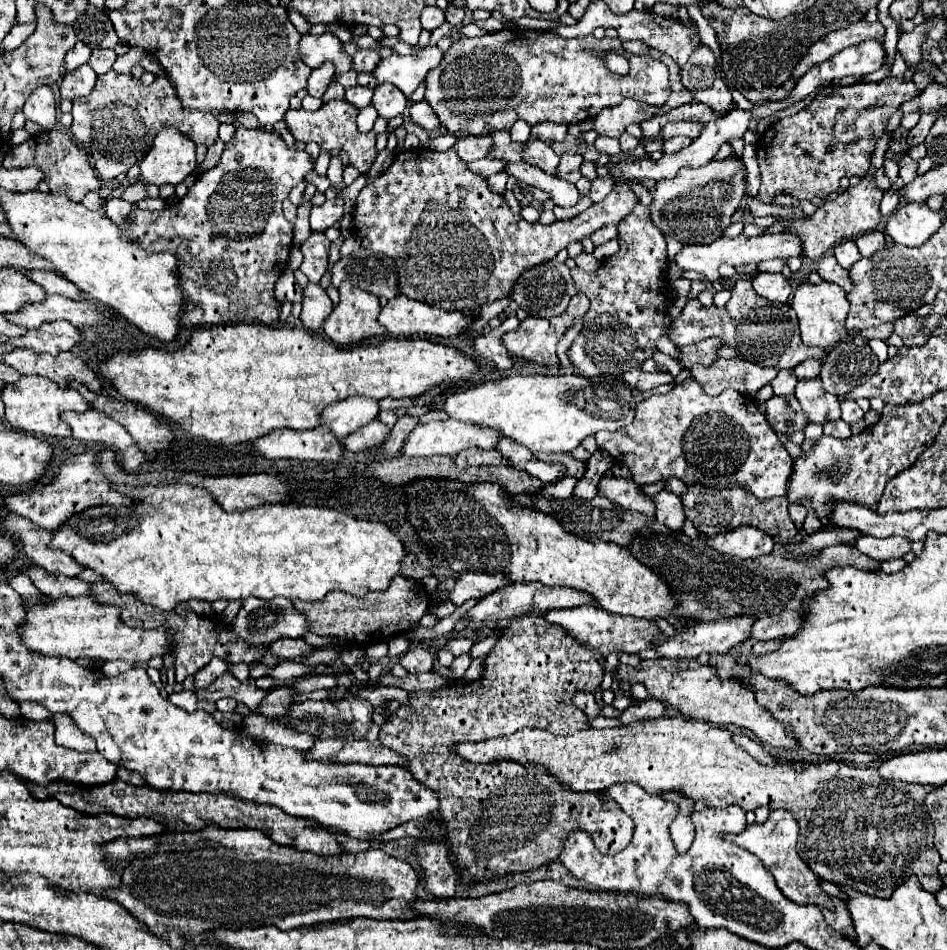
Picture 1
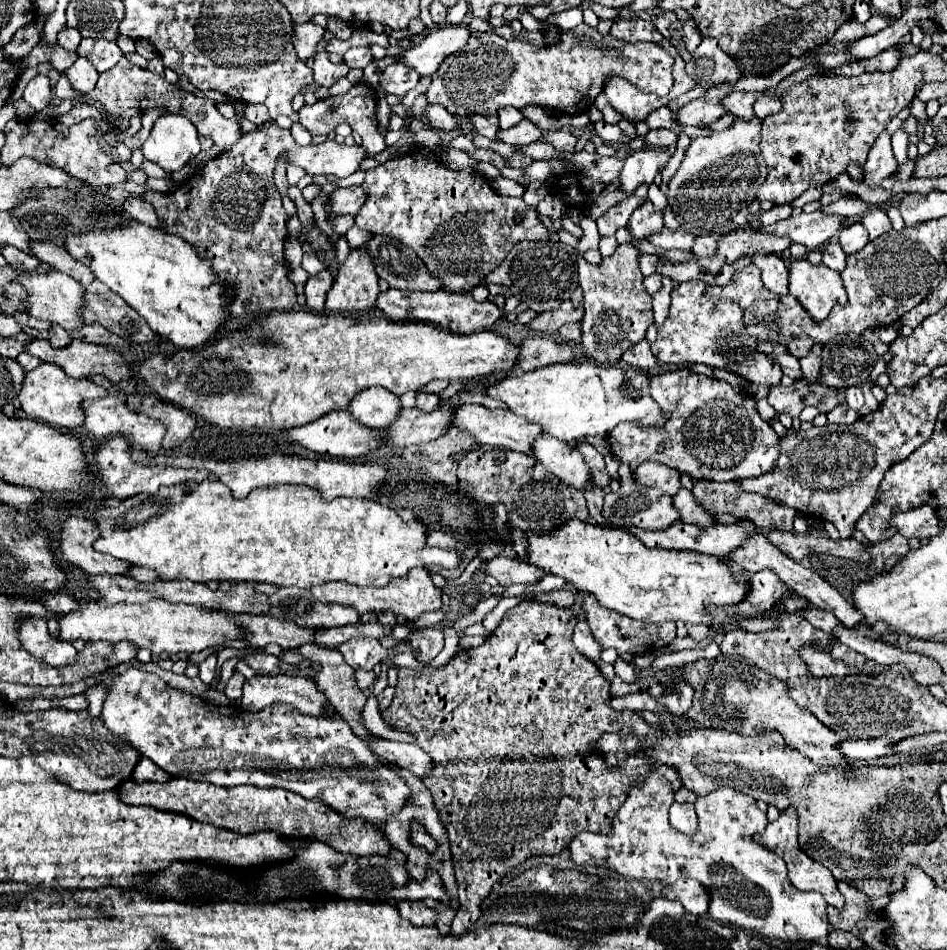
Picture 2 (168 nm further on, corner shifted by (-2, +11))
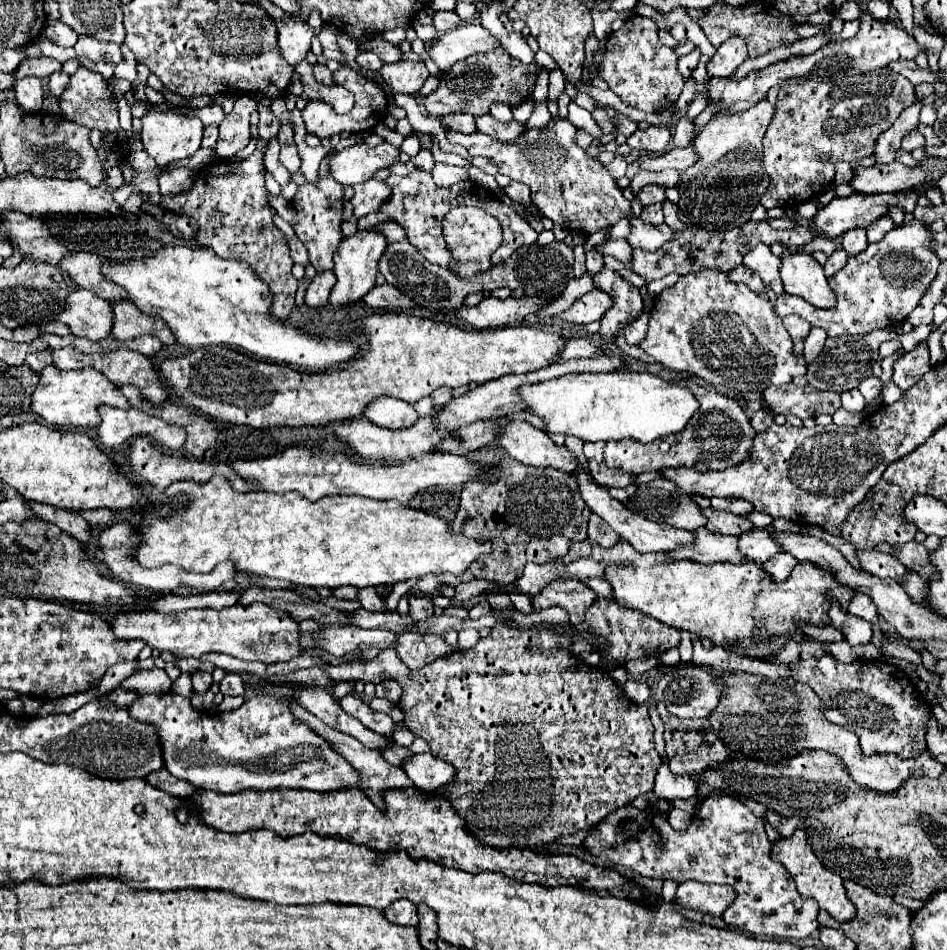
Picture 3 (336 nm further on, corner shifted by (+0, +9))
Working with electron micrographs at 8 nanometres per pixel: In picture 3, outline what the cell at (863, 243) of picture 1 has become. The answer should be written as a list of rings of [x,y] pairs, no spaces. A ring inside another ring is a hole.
[[[881,217],[881,219],[877,219],[875,223],[871,223],[871,225],[867,227],[867,239],[869,239],[869,243],[881,241],[893,227],[895,227],[895,223],[893,223],[891,217]]]

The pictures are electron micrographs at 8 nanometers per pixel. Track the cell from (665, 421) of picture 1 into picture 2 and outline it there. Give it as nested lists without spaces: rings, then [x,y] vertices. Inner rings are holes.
[[[689,369],[667,371],[651,377],[651,397],[661,407],[661,413],[667,417],[663,427],[639,427],[635,423],[619,423],[609,433],[611,453],[631,465],[631,469],[639,467],[643,461],[657,461],[665,463],[667,467],[677,469],[679,473],[687,473],[693,479],[707,479],[707,481],[739,481],[739,479],[753,479],[759,477],[771,467],[775,467],[775,459],[779,459],[779,435],[773,427],[763,421],[757,413],[755,399],[743,391],[737,391],[723,379],[707,377],[693,373]]]

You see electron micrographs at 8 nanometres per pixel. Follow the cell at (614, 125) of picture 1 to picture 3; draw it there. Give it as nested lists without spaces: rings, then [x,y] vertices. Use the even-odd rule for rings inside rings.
[[[639,15],[629,17],[619,31],[609,35],[599,65],[599,77],[609,83],[609,89],[631,107],[647,113],[673,107],[683,91],[683,77],[677,71],[677,55],[659,41],[657,31],[659,27],[653,19]]]

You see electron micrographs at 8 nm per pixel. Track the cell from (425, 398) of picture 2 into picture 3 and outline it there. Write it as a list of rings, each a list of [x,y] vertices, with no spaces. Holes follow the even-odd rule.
[[[439,387],[437,391],[433,391],[433,393],[431,393],[433,403],[435,403],[435,405],[447,405],[447,403],[451,401],[451,397],[453,397],[453,395],[451,395],[451,391],[453,391],[451,387]]]

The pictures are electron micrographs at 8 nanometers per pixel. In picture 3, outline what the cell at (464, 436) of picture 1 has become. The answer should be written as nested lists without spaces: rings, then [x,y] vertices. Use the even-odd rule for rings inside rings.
[[[511,421],[497,439],[507,455],[517,459],[519,463],[533,467],[553,467],[563,473],[573,473],[575,455],[565,447],[559,447],[551,441],[551,437],[535,429],[525,421]]]

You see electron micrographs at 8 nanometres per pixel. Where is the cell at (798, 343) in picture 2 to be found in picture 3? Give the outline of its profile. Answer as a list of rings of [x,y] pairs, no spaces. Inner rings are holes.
[[[797,315],[783,317],[783,325],[785,325],[785,329],[789,331],[789,335],[793,337],[793,341],[795,341],[795,343],[797,343],[797,341],[803,341],[803,339],[807,337],[809,329],[811,329],[811,325],[809,325],[805,319],[797,317]]]

